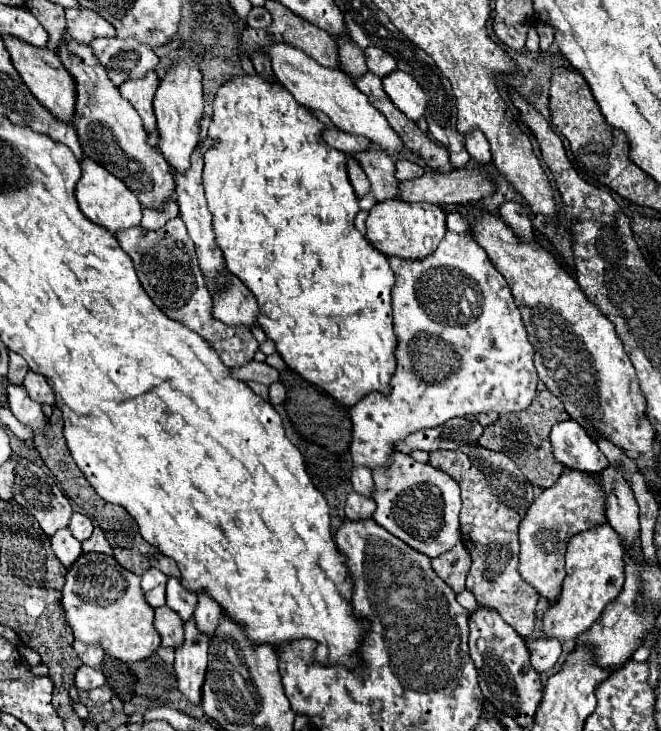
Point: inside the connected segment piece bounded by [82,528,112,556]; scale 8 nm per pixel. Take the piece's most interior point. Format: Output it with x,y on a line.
96,543

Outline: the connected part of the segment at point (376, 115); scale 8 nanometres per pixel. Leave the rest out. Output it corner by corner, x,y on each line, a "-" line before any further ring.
286,42
268,44
262,48
262,52
270,58
276,80
294,96
298,104
310,110
322,110
340,130
348,134
356,134
356,136
362,134
388,152
396,152
396,154
402,152
404,142
400,140
400,136
390,128
386,118
368,102
368,98
352,84
348,74
344,74
340,68
320,66
316,60
306,56
302,50

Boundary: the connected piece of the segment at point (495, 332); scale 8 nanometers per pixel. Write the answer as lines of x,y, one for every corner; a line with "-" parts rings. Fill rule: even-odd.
448,232
438,244
436,252
422,260
404,260
390,258
390,266
396,274
396,286
392,290
392,308
394,308
394,330
398,336
396,360
398,368
390,382
390,394
384,396
380,392
372,392
362,398
354,408
350,408
352,416
352,444
350,454
354,466
366,466
370,470
378,466
386,466
390,460
392,444
406,438
408,434
434,428
444,424
454,416
468,416
478,412
494,410
498,414
520,412
534,400
536,394
536,368
534,368
534,348
528,342
526,328
520,320
520,310
514,304
512,292
498,274
498,270
488,260
488,254
476,246
472,236
-
424,338
442,340
448,348
452,348
458,360
416,360
416,342

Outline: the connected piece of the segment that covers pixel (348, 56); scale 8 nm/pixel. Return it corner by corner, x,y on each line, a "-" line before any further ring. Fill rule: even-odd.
338,36
334,38
334,42
338,44
338,66
342,70
346,70
354,78
368,72
366,62
362,58
362,48
356,42
352,42
348,36

